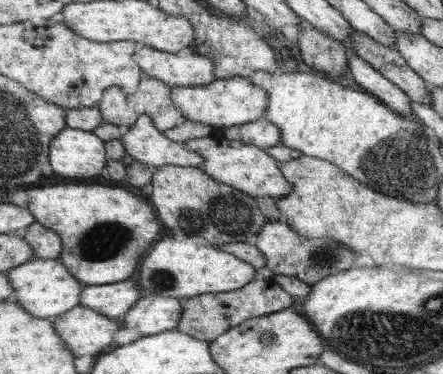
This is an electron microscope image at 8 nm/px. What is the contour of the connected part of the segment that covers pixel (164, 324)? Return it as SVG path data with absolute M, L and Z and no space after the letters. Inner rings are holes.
M144 294L123 318L123 328L135 328L141 336L174 330L183 314L180 298Z

